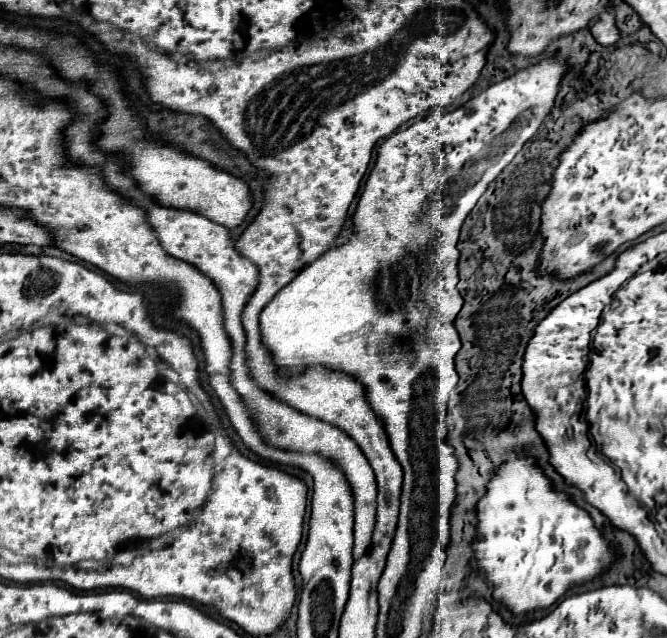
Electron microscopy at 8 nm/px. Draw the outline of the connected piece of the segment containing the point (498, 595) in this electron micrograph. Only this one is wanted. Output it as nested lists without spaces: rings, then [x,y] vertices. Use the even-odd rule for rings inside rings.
[[[518,458],[496,470],[496,476],[488,482],[486,496],[478,504],[478,534],[480,538],[474,542],[476,568],[490,578],[494,598],[504,602],[514,614],[554,604],[572,584],[594,578],[604,568],[610,568],[614,560],[614,552],[592,526],[590,516],[568,494],[552,492],[550,480],[534,464],[534,458]]]

